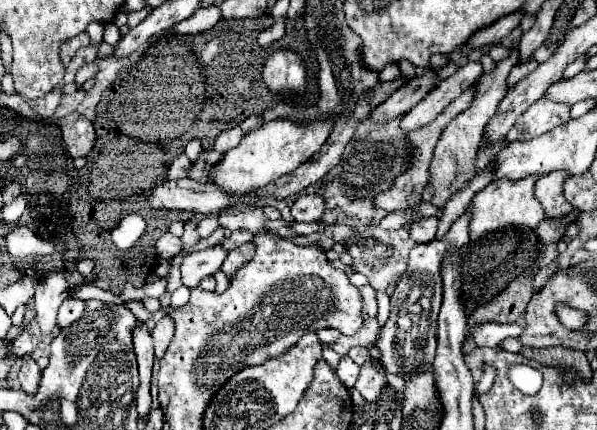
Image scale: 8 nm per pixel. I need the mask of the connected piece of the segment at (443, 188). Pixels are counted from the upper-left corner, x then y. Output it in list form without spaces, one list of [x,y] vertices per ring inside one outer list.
[[[513,49],[509,53],[507,59],[499,61],[495,65],[493,71],[489,73],[483,73],[481,79],[477,79],[477,83],[473,83],[475,87],[475,97],[473,97],[473,103],[461,111],[461,115],[457,115],[447,127],[445,131],[441,131],[441,139],[437,141],[437,147],[435,147],[435,153],[433,153],[433,161],[431,161],[431,177],[429,177],[429,183],[433,185],[433,205],[437,209],[443,209],[445,201],[457,193],[461,187],[465,187],[471,179],[473,179],[473,161],[477,157],[477,151],[479,151],[479,143],[481,143],[481,135],[483,135],[483,129],[485,129],[485,123],[489,121],[489,117],[493,115],[493,111],[497,109],[499,101],[505,97],[507,93],[507,75],[511,71],[511,67],[519,61],[519,53],[517,49]]]

